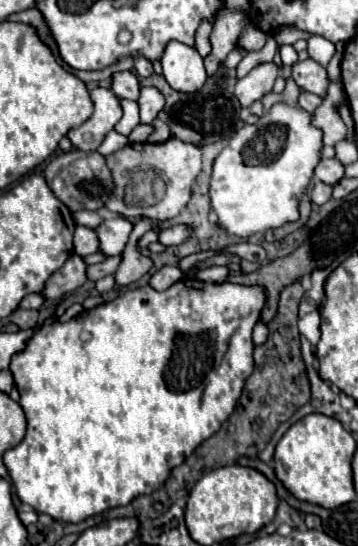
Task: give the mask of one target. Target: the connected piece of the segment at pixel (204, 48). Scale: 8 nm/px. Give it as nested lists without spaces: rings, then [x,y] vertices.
[[[204,20],[200,24],[196,32],[196,49],[202,58],[205,58],[211,53],[211,45],[209,42],[209,35],[212,32],[210,22]]]

